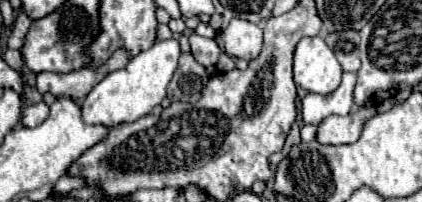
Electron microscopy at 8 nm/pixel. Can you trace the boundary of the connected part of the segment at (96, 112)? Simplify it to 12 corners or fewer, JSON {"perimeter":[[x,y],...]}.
{"perimeter":[[177,39],[157,41],[85,97],[83,121],[111,129],[167,97]]}

